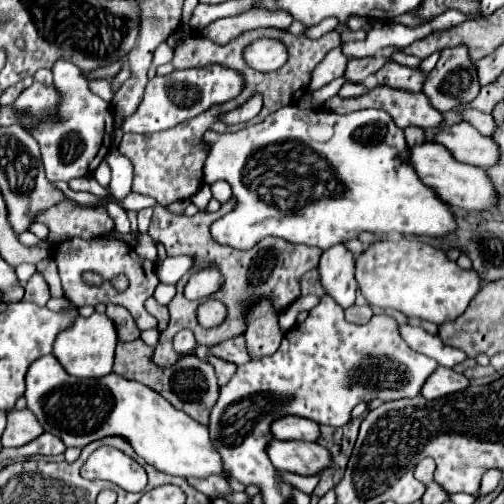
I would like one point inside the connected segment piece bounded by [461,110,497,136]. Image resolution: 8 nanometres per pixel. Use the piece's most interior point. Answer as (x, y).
(485, 123)

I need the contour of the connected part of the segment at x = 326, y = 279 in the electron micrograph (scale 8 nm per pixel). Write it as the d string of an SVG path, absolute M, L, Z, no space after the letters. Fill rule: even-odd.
M335 244L323 252L319 272L323 288L339 306L347 308L355 302L355 254L345 244Z

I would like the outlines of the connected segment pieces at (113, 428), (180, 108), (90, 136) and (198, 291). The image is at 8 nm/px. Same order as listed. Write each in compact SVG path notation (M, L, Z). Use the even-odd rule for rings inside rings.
M53 354L41 356L27 370L27 408L43 424L45 432L57 434L65 446L87 446L103 436L119 434L131 442L135 452L157 470L181 476L205 480L209 476L227 478L223 460L211 442L209 428L175 410L163 396L151 388L125 380L119 374L109 374L101 380L77 380L65 372Z
M203 66L203 68L191 68L191 70L175 70L167 76L155 76L147 82L143 100L137 108L137 112L121 124L123 132L139 132L139 134L151 134L159 130L173 128L201 112L205 112L213 104L227 102L235 98L243 88L243 78L225 66Z
M61 60L52 68L53 84L61 96L55 114L51 118L43 118L41 124L31 122L27 130L41 146L41 156L49 182L69 182L71 178L81 178L93 174L93 170L105 158L111 146L113 132L113 112L109 102L101 100L87 88L87 80L75 68L75 64Z
M203 268L199 272L193 272L187 286L185 286L185 296L189 300L197 300L197 298L203 298L203 296L209 296L213 294L219 286L221 286L221 276L219 276L219 270L217 268Z

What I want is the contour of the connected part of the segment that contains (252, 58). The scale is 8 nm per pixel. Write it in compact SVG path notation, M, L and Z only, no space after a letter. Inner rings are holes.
M257 38L245 50L245 62L255 70L277 70L287 60L287 48L273 38Z

